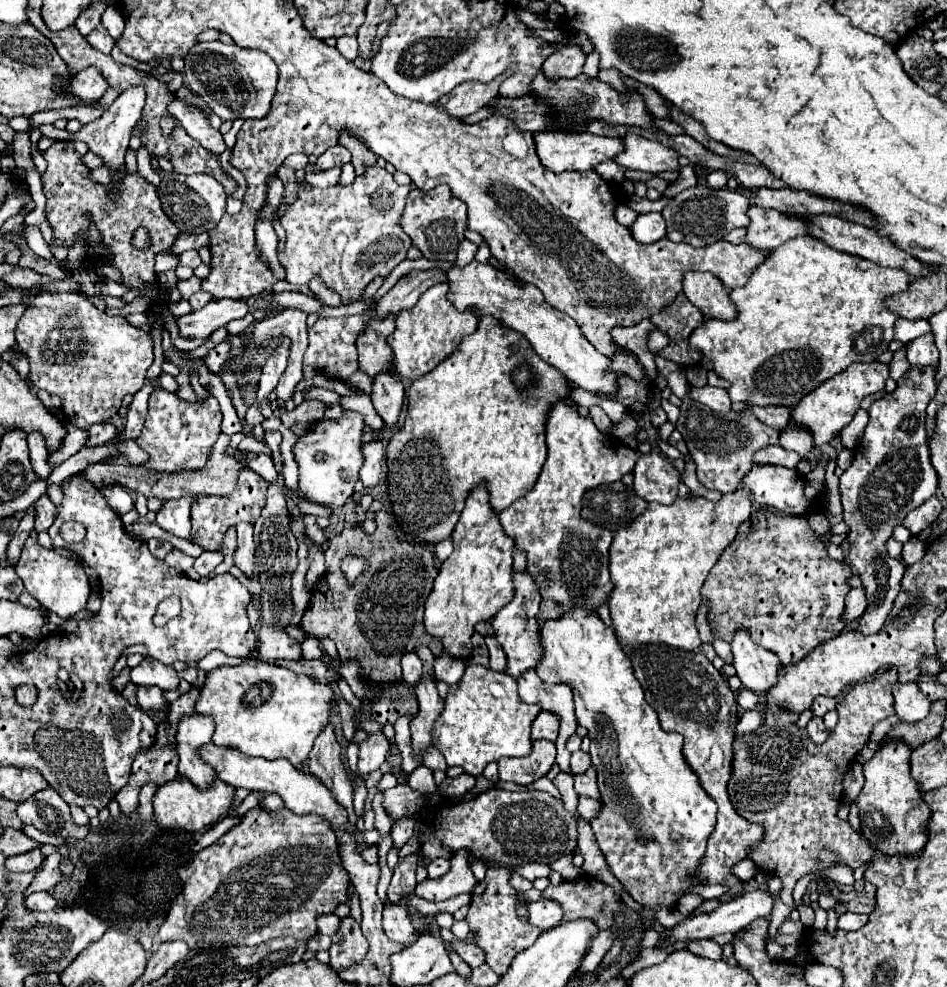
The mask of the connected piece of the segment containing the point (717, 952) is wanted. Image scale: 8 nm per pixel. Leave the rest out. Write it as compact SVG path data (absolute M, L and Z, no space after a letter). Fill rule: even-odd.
M694 940L688 944L688 950L696 956L704 956L704 958L712 958L712 960L722 958L722 946L716 944L714 940Z

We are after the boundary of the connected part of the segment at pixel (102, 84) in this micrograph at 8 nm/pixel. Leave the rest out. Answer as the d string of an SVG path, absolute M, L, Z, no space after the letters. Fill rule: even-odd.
M90 66L90 68L78 72L70 80L70 84L66 88L66 94L74 94L74 98L82 100L84 104L92 104L106 92L106 88L108 88L108 84L102 78L102 74L96 68Z

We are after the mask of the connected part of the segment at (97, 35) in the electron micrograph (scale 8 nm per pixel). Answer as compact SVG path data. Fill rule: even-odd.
M98 26L94 32L90 32L88 34L88 38L86 38L96 50L100 50L100 52L104 52L104 54L110 54L110 50L114 48L115 41L102 26Z

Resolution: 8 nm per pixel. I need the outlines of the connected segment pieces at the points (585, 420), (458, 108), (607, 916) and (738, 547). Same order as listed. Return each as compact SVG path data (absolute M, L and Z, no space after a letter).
M558 400L556 404L552 404L548 418L546 418L546 444L548 444L548 458L542 466L538 482L524 498L518 498L518 502L514 502L510 508L506 508L498 516L504 532L516 540L516 546L520 550L528 554L526 570L532 574L542 594L542 604L538 612L540 624L544 620L558 618L564 606L586 604L590 610L596 610L600 602L604 602L610 596L612 582L608 574L608 548L612 544L612 532L602 530L582 520L580 516L582 494L600 484L610 484L614 480L620 480L624 474L634 470L638 458L642 456L638 450L628 448L618 438L602 434L594 426L594 422L588 416L580 416L576 406L570 404L568 400Z
M500 74L498 78L494 78L488 84L476 84L476 82L464 82L462 86L456 86L450 94L446 94L444 98L440 98L436 104L450 116L454 118L462 118L468 116L480 108L486 106L486 102L490 102L492 98L498 96L498 88L500 84L508 78L510 74Z
M588 874L578 876L574 882L548 886L544 890L544 898L554 898L564 906L564 920L592 918L600 930L612 928L612 916L622 908L614 890Z
M756 512L746 520L730 546L722 552L716 566L710 570L704 586L702 600L710 602L710 628L720 638L730 642L736 628L746 628L752 640L772 650L780 662L800 662L820 642L842 634L848 626L844 620L846 594L850 592L848 578L852 578L852 566L848 562L836 562L828 556L822 540L808 526L804 516L780 516L770 512Z

